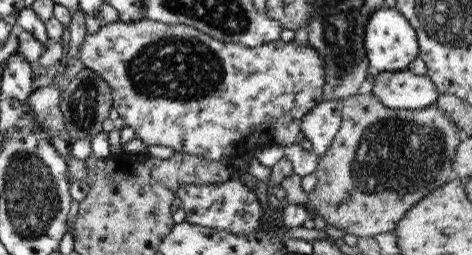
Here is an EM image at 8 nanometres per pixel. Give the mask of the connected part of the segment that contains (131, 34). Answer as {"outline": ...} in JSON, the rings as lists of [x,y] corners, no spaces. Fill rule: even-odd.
{"outline":[[[139,20],[135,23],[123,23],[121,21],[102,23],[95,33],[85,34],[79,51],[79,59],[83,65],[98,73],[112,89],[113,107],[117,109],[120,117],[133,129],[136,137],[149,145],[165,145],[175,152],[183,152],[208,160],[220,161],[224,157],[231,158],[234,155],[243,155],[251,151],[259,151],[267,147],[284,147],[291,144],[297,145],[306,139],[301,129],[302,117],[305,117],[313,107],[319,105],[322,99],[322,87],[324,84],[324,65],[322,57],[317,50],[309,45],[299,44],[296,40],[285,43],[281,38],[259,47],[245,47],[241,44],[225,43],[213,39],[208,33],[203,33],[194,27],[185,24],[164,24],[151,20]]]}

